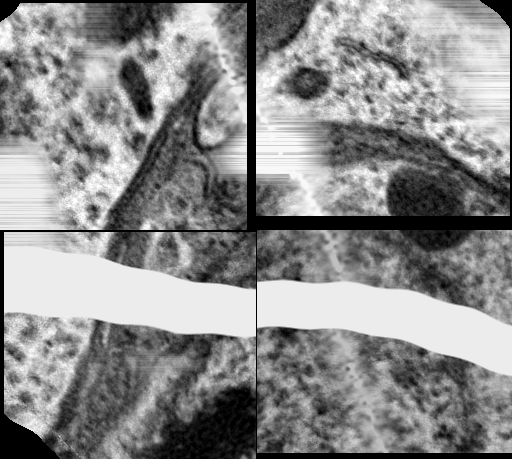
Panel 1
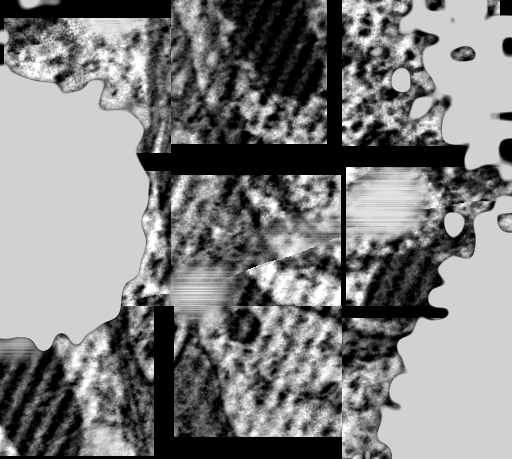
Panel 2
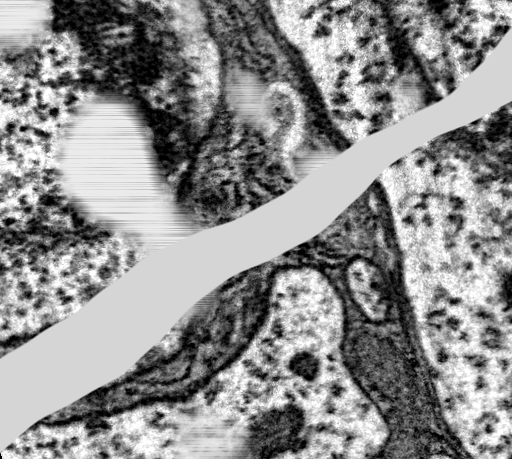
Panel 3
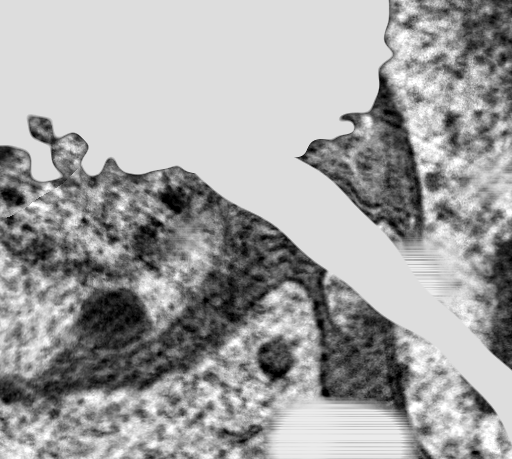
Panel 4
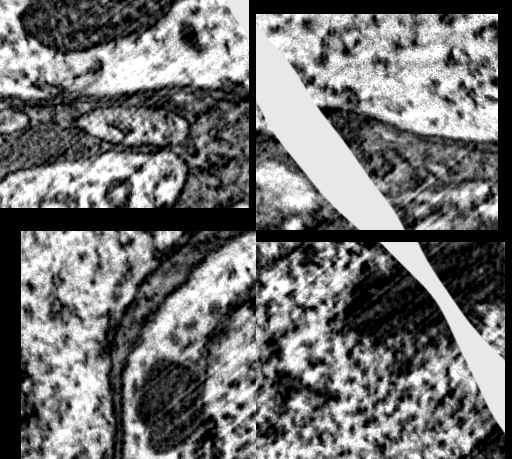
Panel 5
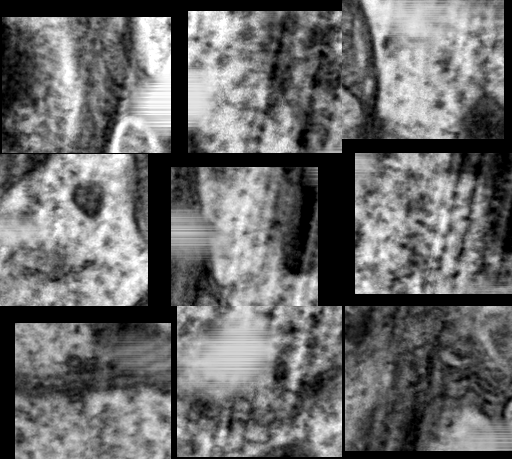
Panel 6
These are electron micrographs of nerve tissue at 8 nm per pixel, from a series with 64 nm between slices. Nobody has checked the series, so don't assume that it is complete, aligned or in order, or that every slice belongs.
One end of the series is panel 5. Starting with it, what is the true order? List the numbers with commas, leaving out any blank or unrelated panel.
5, 2, 1, 4, 6, 3

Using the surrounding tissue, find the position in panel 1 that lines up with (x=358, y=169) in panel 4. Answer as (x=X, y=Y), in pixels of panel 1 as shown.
(x=186, y=202)

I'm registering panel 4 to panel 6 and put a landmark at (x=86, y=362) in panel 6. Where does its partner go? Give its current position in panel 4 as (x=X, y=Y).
(x=72, y=348)

